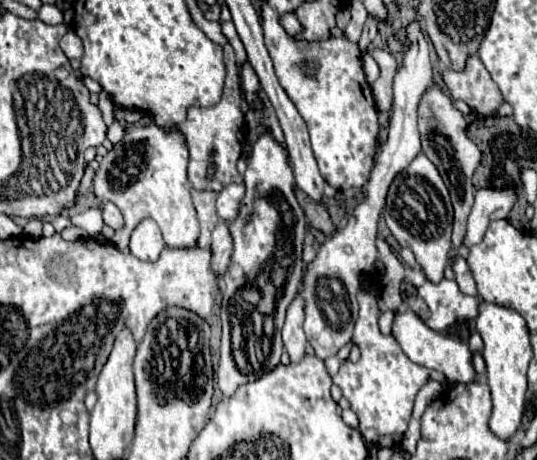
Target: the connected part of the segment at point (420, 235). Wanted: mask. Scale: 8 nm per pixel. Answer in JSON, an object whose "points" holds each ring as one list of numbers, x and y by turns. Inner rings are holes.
{"points":[[418,153,418,157,414,157,414,161,402,169,398,177,394,177,386,197,384,219,396,241,402,247,406,245,412,249,426,277,432,283,438,283,444,277,444,269,448,265,448,249,452,247,452,203,438,169,424,153]]}

